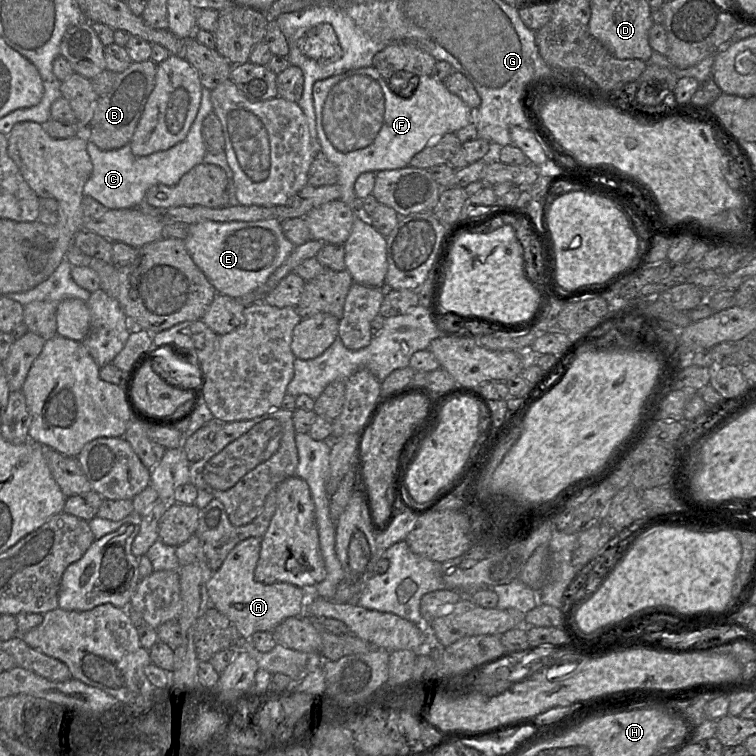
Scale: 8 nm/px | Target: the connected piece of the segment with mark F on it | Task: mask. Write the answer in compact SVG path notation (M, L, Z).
M372 66L316 81L313 85L313 100L321 151L336 166L340 200L351 209L356 198L354 184L361 173L406 167L415 154L428 146L429 141L446 133L457 132L473 122L474 114L466 103L446 88L444 81L432 76L419 76L414 93L409 98L403 98L389 89L387 81Z

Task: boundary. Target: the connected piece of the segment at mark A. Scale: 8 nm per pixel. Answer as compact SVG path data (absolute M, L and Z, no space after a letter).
M250 537L238 543L227 555L222 566L214 571L207 583L211 607L225 615L236 626L242 641L256 632L272 632L289 617L305 613L310 591L288 583L263 584L255 579L261 538Z

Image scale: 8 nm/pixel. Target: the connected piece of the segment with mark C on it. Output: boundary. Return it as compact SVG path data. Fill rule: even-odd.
M203 86L200 108L186 138L167 150L146 156L135 156L129 144L119 149L102 150L88 141L87 152L92 161L93 170L84 185L83 194L96 199L107 209L126 209L142 205L147 190L154 185L177 184L185 173L203 162L207 150L202 138L202 124L211 112L213 112L211 90Z

